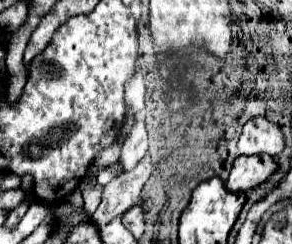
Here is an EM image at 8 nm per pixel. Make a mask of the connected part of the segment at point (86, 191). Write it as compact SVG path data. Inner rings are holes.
M82 179L81 185L79 185L79 191L83 193L85 213L87 213L87 215L93 215L95 209L97 209L101 203L103 187L98 184L93 185L87 179Z

